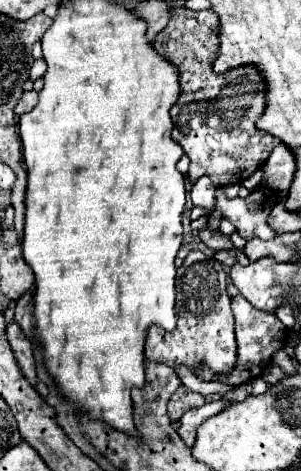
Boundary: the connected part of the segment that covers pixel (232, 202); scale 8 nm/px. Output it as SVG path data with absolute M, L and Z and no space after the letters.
M260 185L256 191L252 191L248 197L236 197L236 199L224 199L222 191L216 193L216 211L228 219L240 237L246 241L252 237L260 239L272 239L276 231L268 225L268 213L272 211L272 205L276 205L278 193L274 189L268 189L266 185Z

